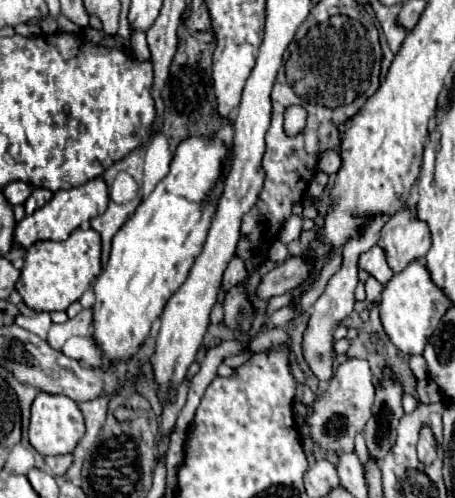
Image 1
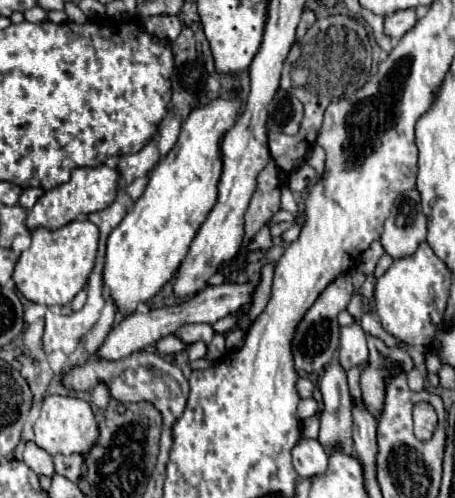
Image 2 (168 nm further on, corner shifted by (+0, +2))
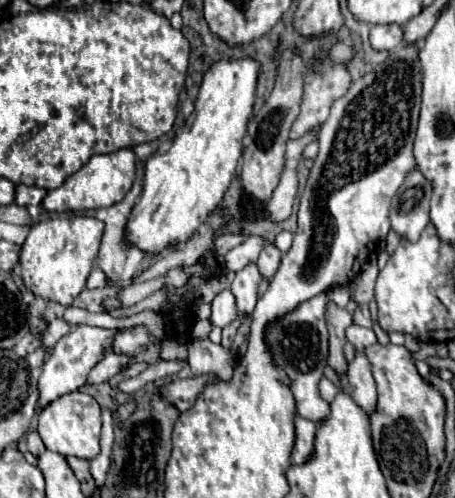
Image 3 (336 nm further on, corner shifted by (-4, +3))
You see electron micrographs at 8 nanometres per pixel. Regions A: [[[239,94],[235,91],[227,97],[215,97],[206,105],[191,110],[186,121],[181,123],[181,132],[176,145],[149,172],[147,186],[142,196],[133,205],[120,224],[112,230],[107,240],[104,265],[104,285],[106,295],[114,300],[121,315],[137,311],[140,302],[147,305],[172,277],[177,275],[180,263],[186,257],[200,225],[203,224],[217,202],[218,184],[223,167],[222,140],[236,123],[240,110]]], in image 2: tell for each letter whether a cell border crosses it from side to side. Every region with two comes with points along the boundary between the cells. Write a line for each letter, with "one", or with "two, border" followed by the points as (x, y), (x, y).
A: one

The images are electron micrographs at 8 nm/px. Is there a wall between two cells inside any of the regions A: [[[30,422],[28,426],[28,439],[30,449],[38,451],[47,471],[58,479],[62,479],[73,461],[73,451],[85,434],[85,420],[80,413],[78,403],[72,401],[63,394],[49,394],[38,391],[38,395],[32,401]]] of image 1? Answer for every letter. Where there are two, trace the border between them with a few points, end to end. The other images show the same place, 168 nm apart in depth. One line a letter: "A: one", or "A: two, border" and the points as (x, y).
A: two, border (72, 453), (57, 454), (43, 457)

